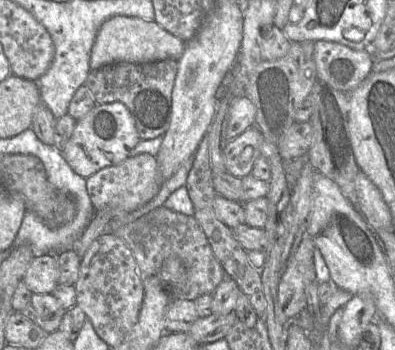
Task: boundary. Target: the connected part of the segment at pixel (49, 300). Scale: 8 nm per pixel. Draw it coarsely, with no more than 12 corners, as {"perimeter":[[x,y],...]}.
{"perimeter":[[33,294],[19,313],[50,334],[65,312],[52,294]]}

